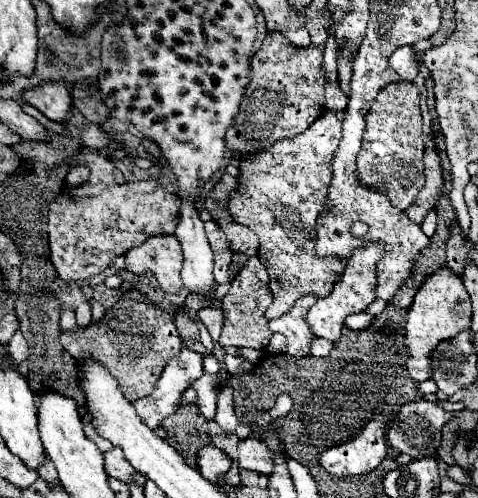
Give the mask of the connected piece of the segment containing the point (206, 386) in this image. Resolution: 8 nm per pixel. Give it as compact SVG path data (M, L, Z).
M204 373L198 381L192 383L192 387L198 391L198 407L206 421L214 419L216 415L216 387L218 387L218 375Z

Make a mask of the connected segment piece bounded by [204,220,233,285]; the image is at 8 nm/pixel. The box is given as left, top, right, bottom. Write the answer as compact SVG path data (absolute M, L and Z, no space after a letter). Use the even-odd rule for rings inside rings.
M213 221L204 222L204 229L214 254L214 278L217 284L229 283L228 268L231 263L233 252L223 231Z

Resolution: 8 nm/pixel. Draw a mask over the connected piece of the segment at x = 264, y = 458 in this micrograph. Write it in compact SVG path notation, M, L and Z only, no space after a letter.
M244 439L238 443L238 461L242 469L250 469L250 471L258 471L264 475L272 475L272 451L268 451L268 447L264 447L264 443L260 443L260 439Z

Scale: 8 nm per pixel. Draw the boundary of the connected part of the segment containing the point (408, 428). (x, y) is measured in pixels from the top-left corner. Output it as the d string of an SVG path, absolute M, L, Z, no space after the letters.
M420 399L414 403L406 403L400 413L390 421L388 425L388 443L392 449L400 451L400 453L408 453L414 459L422 459L422 457L434 457L438 447L440 447L440 439L442 439L442 427L454 417L454 413L440 409L436 403Z

